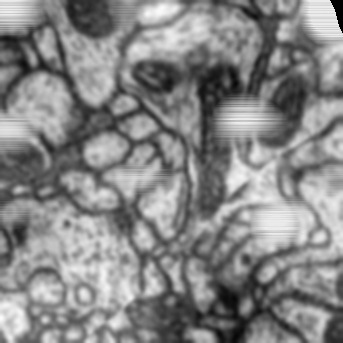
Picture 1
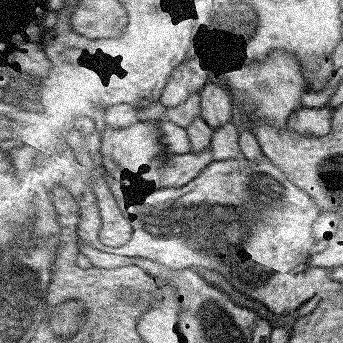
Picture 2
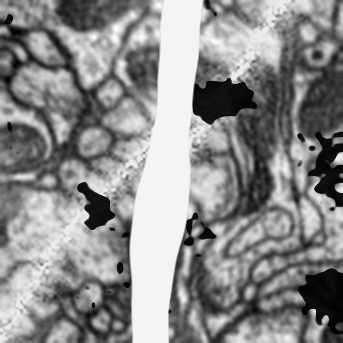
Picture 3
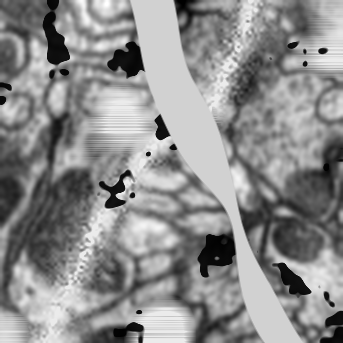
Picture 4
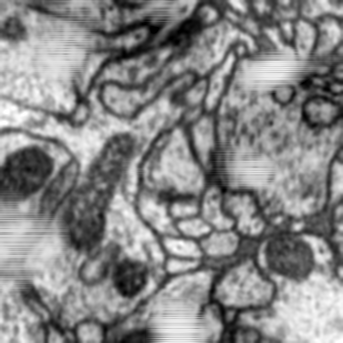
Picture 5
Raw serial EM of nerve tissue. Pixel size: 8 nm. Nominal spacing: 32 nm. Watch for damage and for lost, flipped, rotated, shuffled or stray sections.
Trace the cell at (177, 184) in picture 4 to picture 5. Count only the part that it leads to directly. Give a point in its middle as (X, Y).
(182, 209)

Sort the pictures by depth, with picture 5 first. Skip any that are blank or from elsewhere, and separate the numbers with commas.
5, 1, 2, 3, 4

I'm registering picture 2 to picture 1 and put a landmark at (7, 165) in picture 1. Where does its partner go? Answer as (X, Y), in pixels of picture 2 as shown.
(229, 14)

